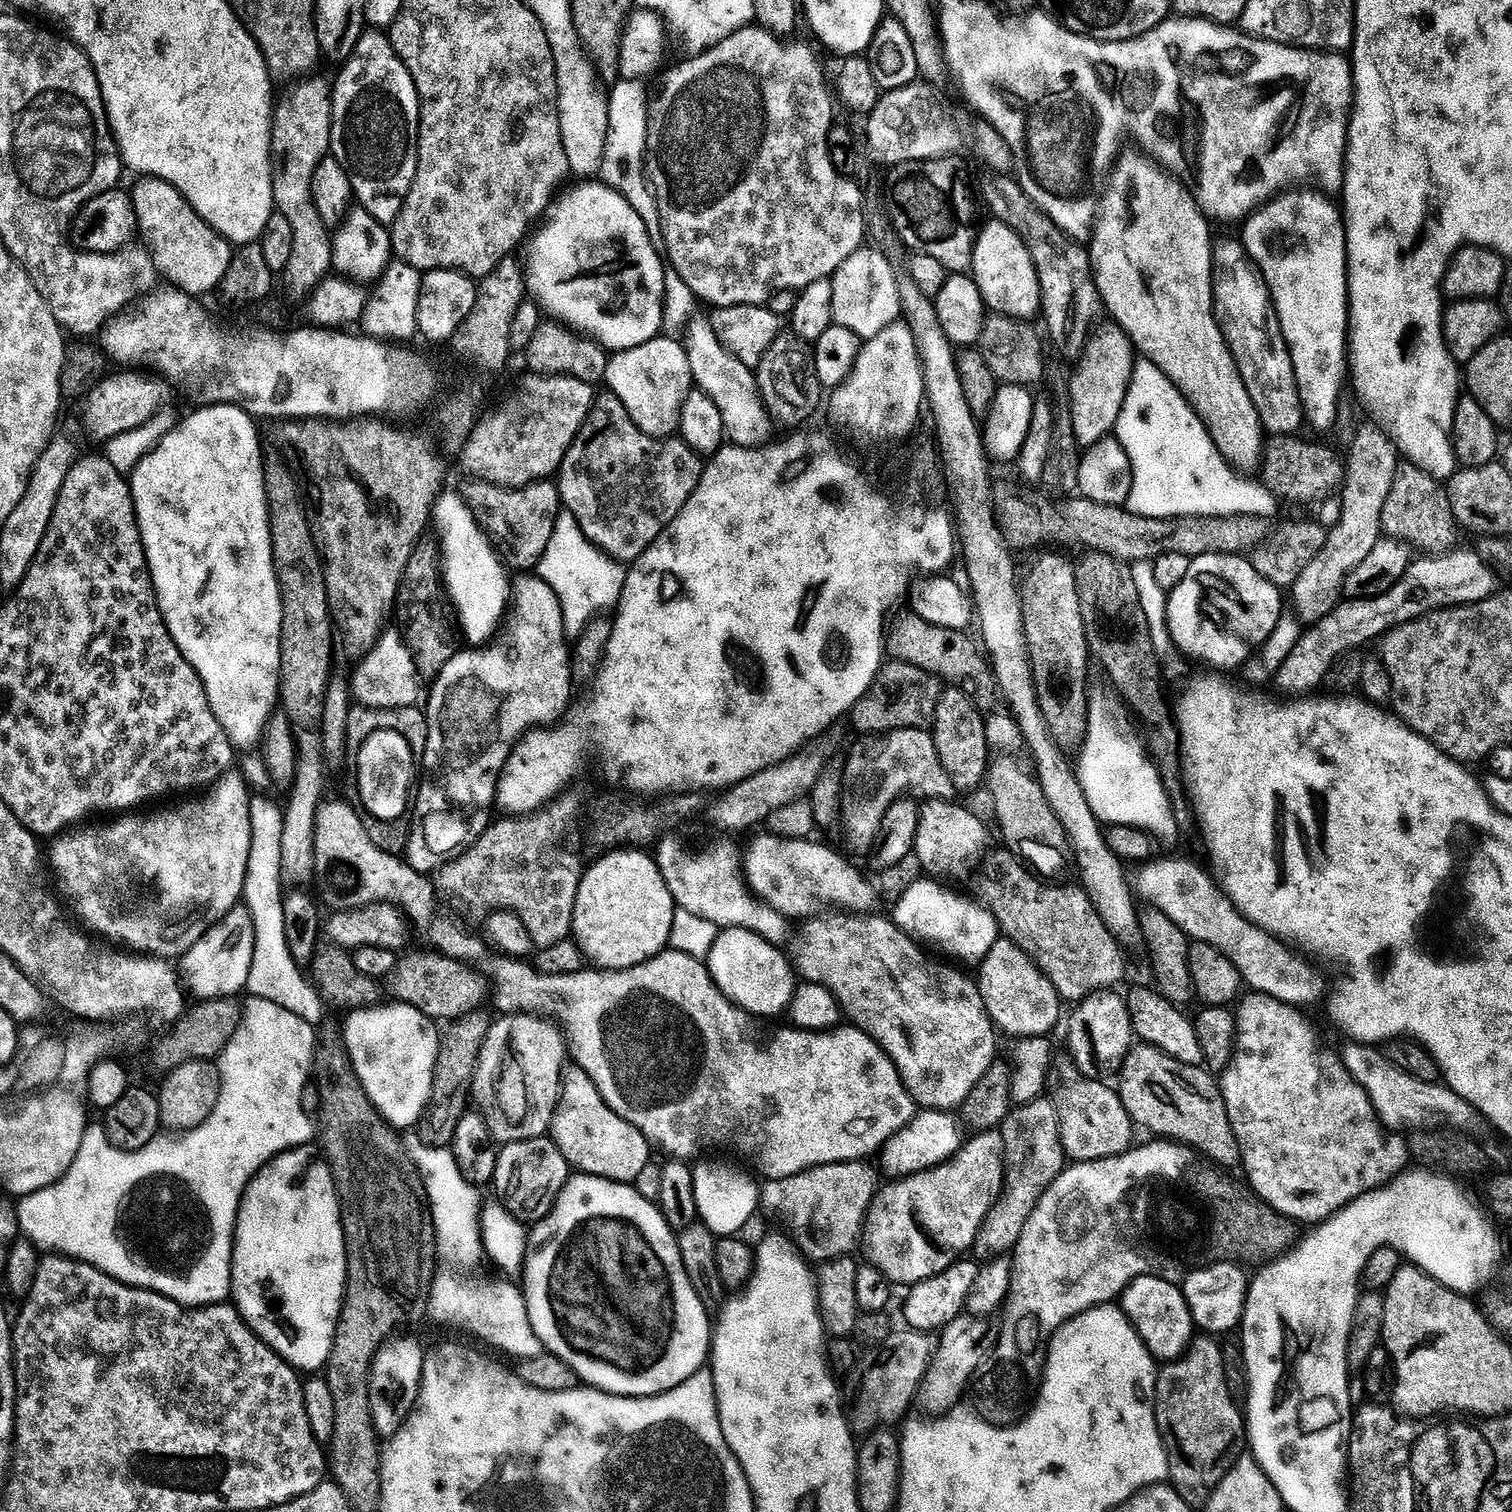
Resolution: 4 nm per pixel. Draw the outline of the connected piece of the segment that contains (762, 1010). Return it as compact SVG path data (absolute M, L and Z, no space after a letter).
M726 928L714 942L706 963L713 982L726 999L753 1017L764 1018L760 1016L783 1013L798 987L798 976L793 965L780 952L783 951L777 945L766 942L750 930Z

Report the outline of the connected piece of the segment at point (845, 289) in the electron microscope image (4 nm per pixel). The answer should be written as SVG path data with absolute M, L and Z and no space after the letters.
M868 246L861 247L860 251L846 258L830 281L833 288L833 325L850 330L861 341L874 338L886 326L901 319L898 278L892 274L887 262Z

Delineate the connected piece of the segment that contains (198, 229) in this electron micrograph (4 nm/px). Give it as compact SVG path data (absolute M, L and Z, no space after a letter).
M140 178L137 181L130 188L132 208L136 211L139 235L144 235L157 270L169 280L169 285L192 297L200 298L203 292L211 293L232 265L233 245L219 236L188 205L188 201L175 186L155 178Z

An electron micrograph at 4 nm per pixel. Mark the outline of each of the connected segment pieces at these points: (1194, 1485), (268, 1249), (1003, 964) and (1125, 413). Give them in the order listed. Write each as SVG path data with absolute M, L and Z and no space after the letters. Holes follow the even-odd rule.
M1193 1339L1179 1360L1165 1363L1159 1369L1154 1401L1156 1424L1168 1451L1167 1475L1171 1483L1177 1489L1189 1488L1203 1494L1211 1493L1228 1473L1237 1451L1236 1435L1240 1436L1242 1432L1242 1412L1239 1407L1236 1409L1232 1392L1228 1389L1224 1352L1212 1340L1215 1339Z
M302 1147L283 1152L252 1177L236 1214L235 1241L230 1249L230 1261L236 1270L231 1284L248 1284L248 1280L256 1280L256 1288L260 1288L256 1296L248 1296L248 1308L252 1308L252 1316L260 1319L257 1333L267 1333L272 1324L272 1333L263 1337L265 1346L273 1348L285 1364L291 1364L301 1373L316 1374L319 1368L321 1371L327 1365L336 1340L337 1324L344 1304L347 1253L338 1230L340 1208L337 1197L314 1200L304 1198L304 1188L288 1188L298 1174L308 1172L310 1166L318 1163L317 1157L308 1151L307 1147ZM264 1288L268 1288L268 1296L276 1300L276 1312L264 1312L264 1304L260 1304Z
M1000 938L979 961L978 967L980 967L980 976L978 975L980 994L984 999L988 1017L992 1019L993 1025L996 1025L1002 1032L1004 1030L1010 1035L1016 1036L1015 1038L1048 1036L1051 1033L1051 1028L1060 1020L1062 1000L1057 995L1054 985L1041 972L1032 957L1021 950L1012 940Z
M1143 358L1137 359L1136 368L1132 371L1132 381L1128 387L1128 393L1124 399L1124 405L1120 411L1120 417L1114 429L1115 439L1119 440L1120 447L1123 448L1124 453L1128 455L1128 466L1130 469L1130 487L1128 489L1128 498L1126 501L1127 507L1133 513L1139 516L1144 516L1146 519L1162 519L1172 520L1180 517L1220 517L1220 516L1236 516L1236 515L1250 515L1257 517L1275 517L1276 504L1278 505L1277 497L1271 494L1264 494L1261 498L1256 493L1256 488L1252 484L1246 484L1238 480L1234 480L1231 476L1227 461L1221 456L1216 449L1216 444L1212 440L1212 435L1208 432L1208 427L1205 426L1204 421L1200 419L1200 415L1192 409L1191 404L1188 403L1182 393L1170 382L1170 378L1166 378L1166 374L1162 374L1162 370L1158 370L1158 366L1154 366L1154 362L1145 360Z

